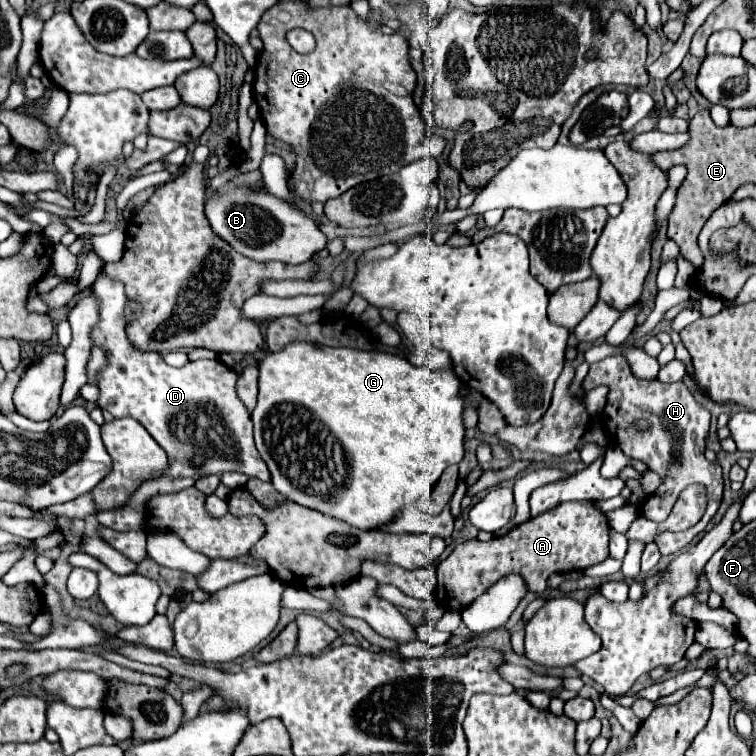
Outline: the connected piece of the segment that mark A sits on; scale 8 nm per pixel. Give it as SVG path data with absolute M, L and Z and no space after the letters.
M561 502L553 510L529 518L515 526L503 536L495 536L489 542L477 538L465 540L437 566L437 592L435 600L443 610L461 612L475 598L487 592L489 586L499 582L503 576L517 574L525 580L525 586L533 594L547 590L551 574L567 574L573 570L585 570L593 564L603 562L609 556L609 524L605 514L599 512L593 502Z

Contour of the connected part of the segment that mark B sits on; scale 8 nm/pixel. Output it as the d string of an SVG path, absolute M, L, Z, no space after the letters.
M233 188L233 192L213 194L205 204L205 214L217 236L255 262L279 260L285 264L303 264L327 244L325 234L309 216L269 192L245 192L245 188Z

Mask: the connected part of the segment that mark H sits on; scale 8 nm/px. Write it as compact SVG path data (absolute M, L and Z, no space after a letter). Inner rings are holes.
M609 356L605 360L599 360L589 366L589 374L583 380L585 388L597 388L607 386L607 406L609 410L615 410L615 414L607 420L605 430L611 438L611 442L621 448L621 452L633 460L641 460L647 464L649 470L657 472L661 476L661 486L647 496L647 500L641 506L641 516L653 522L663 522L669 514L673 504L677 502L679 494L689 484L703 484L707 492L707 510L703 518L685 532L659 532L655 536L655 544L663 556L675 554L683 550L703 528L709 524L713 514L719 508L721 496L723 496L723 478L721 478L721 466L715 462L705 460L705 440L711 426L711 414L707 408L703 408L689 388L683 382L665 384L657 378L641 380L631 372L631 366L625 356ZM645 420L649 428L641 430L639 422Z

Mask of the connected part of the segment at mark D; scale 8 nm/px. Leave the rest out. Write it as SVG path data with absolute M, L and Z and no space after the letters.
M107 262L93 284L101 298L101 320L91 338L109 352L109 366L99 374L99 406L115 418L135 418L167 452L169 464L161 476L169 478L203 478L223 472L243 472L247 476L271 482L271 474L253 442L251 414L235 392L237 374L219 360L187 362L181 368L167 366L161 354L135 350L125 336L125 284L105 274Z

